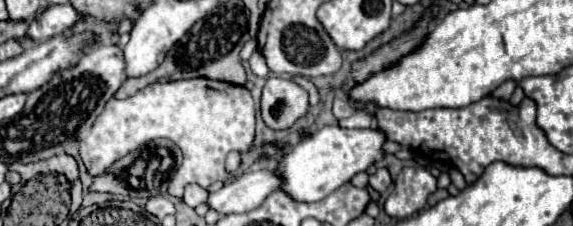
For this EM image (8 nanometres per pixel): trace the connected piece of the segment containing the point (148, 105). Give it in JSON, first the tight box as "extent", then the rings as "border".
{"extent":[81,79,255,198],"border":[[[181,79],[181,81],[167,81],[167,83],[153,83],[145,89],[137,91],[133,97],[123,101],[111,99],[105,111],[97,117],[91,127],[91,133],[81,141],[81,159],[91,175],[103,173],[113,161],[121,159],[125,153],[149,143],[151,139],[171,139],[183,153],[183,162],[169,180],[168,193],[182,198],[185,185],[197,183],[209,189],[215,181],[229,181],[229,171],[225,169],[225,157],[229,151],[247,153],[253,147],[255,139],[255,107],[251,93],[241,85],[229,85],[225,81],[213,79]]]}

